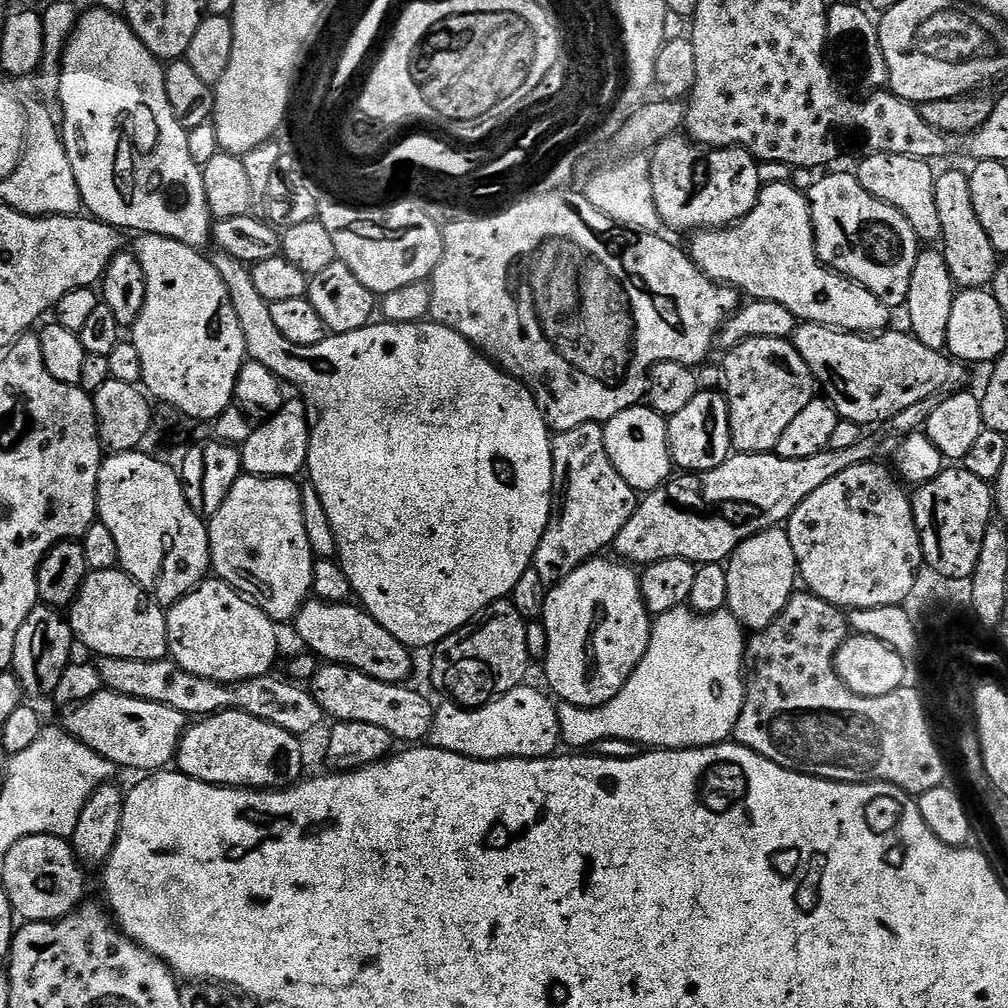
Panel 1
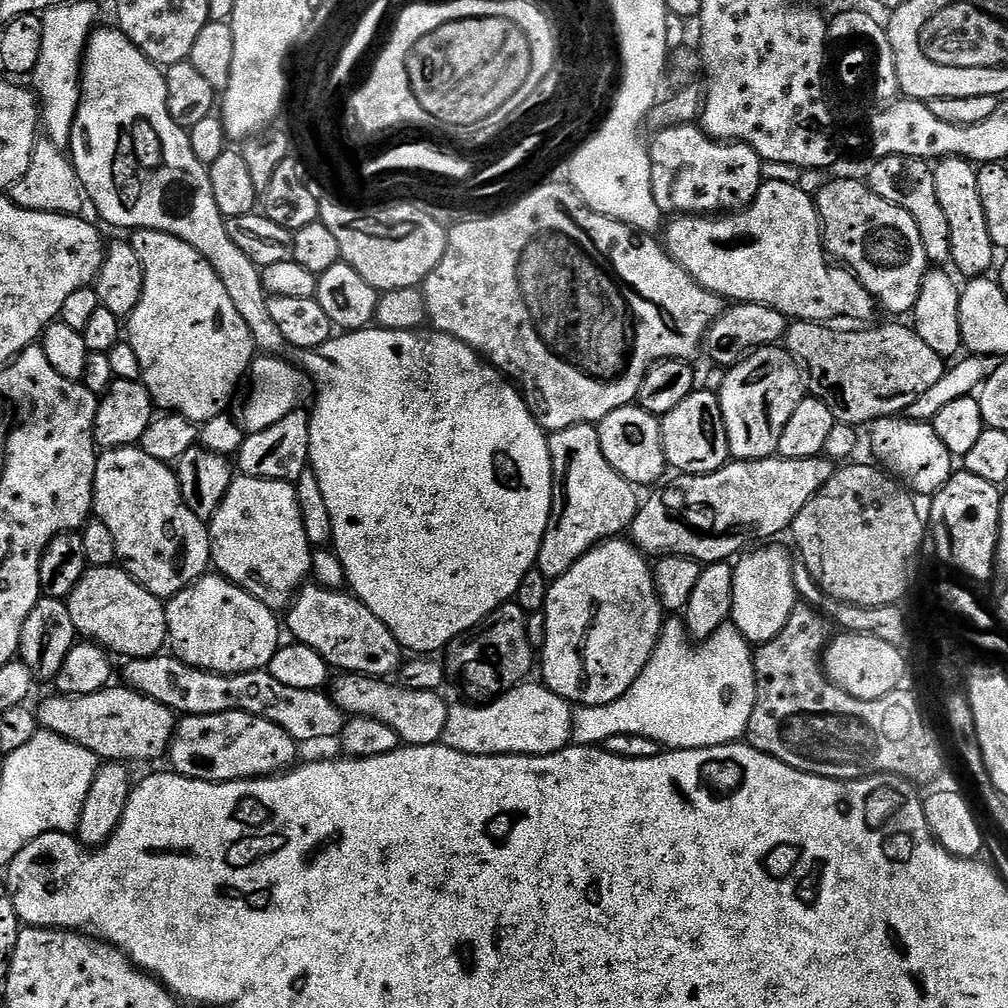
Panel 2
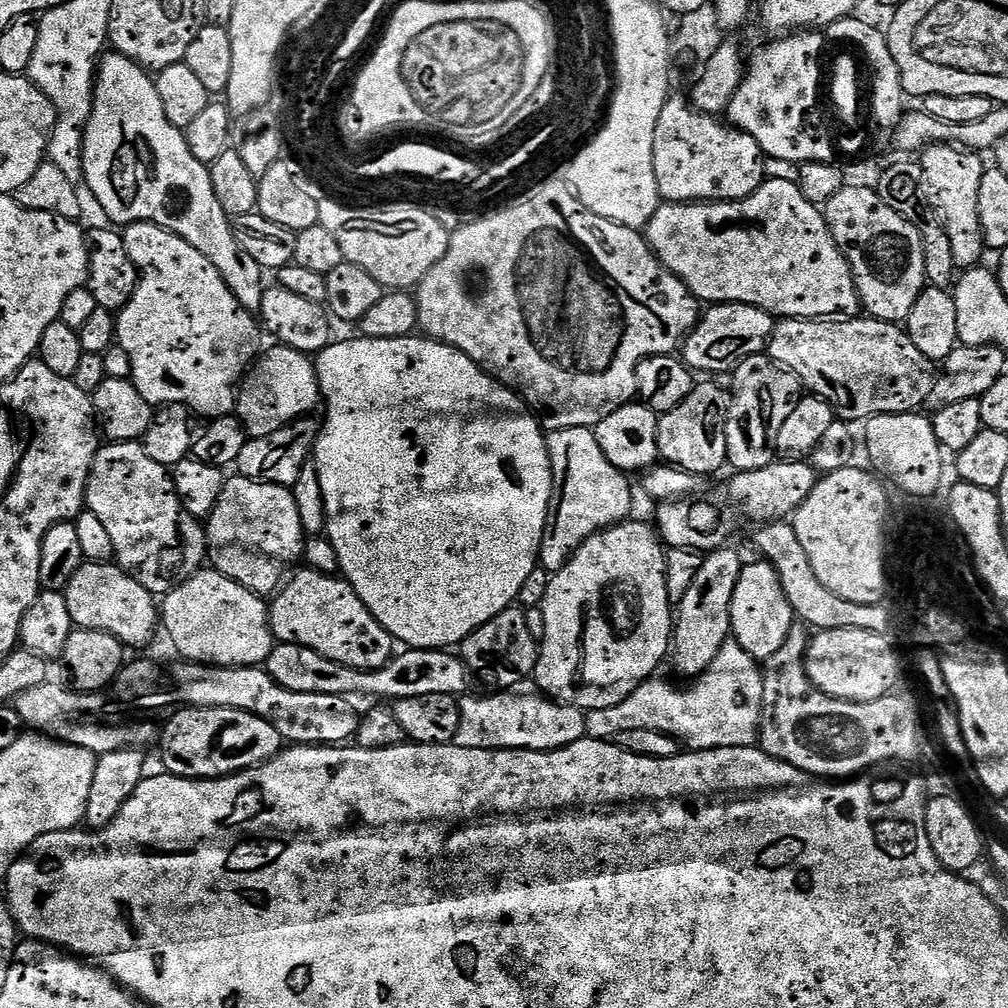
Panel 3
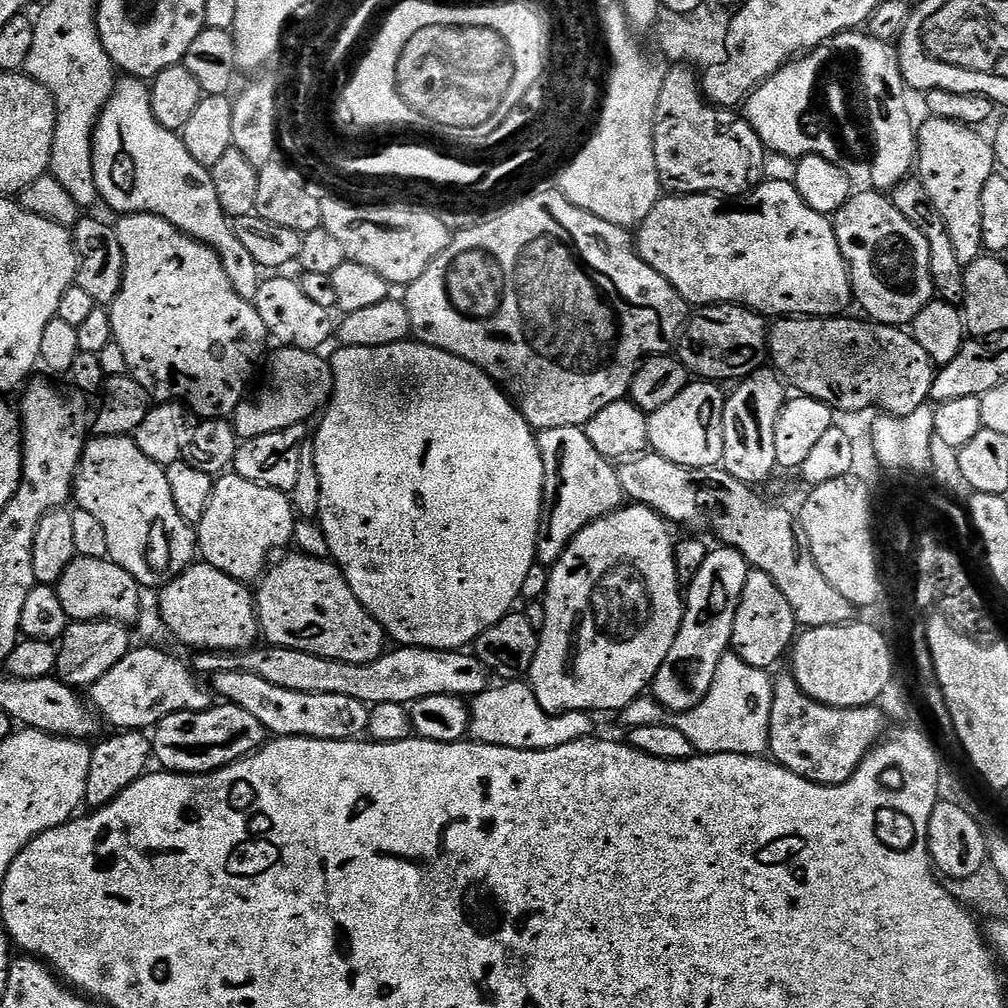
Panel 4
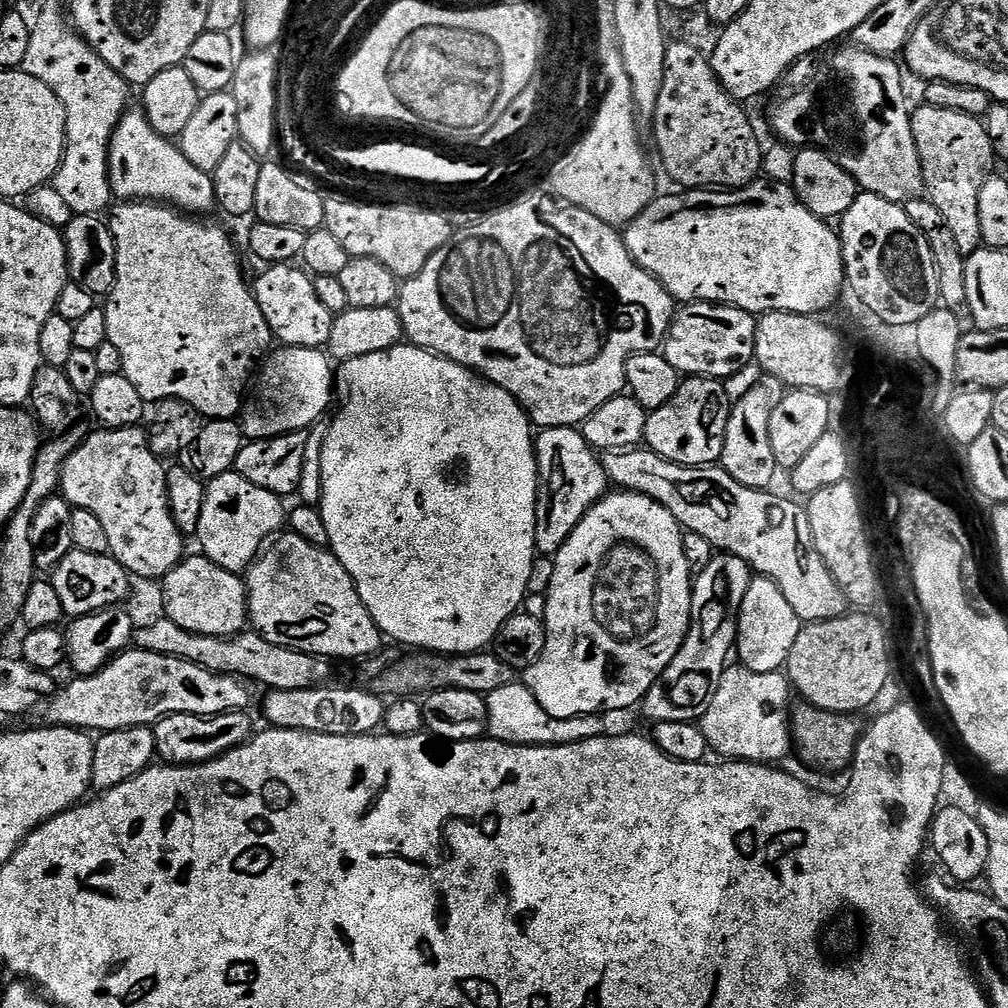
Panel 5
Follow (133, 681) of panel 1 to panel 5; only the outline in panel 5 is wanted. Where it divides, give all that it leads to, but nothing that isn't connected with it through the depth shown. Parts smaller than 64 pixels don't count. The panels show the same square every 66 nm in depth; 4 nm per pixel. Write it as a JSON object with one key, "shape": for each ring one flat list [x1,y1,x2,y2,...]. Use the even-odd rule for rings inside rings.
{"shape":[[321,686,306,690,272,690,264,700,264,716,274,728,317,732,331,736,371,736,384,723,386,700,364,688]]}

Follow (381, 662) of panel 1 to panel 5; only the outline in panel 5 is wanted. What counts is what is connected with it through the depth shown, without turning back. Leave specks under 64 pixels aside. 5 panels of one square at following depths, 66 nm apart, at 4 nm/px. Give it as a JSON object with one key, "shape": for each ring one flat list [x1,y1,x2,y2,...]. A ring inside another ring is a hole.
{"shape":[[290,530,277,535,272,543,263,549,259,558,252,561,246,573,251,627,264,636,266,642,274,642,274,646,286,646,290,650,327,658,332,662,360,660,363,656,374,655,380,648,380,640,382,641,380,627,374,622,370,610,366,610,354,586,354,578,350,578,346,566,342,566,337,556,328,548,319,548,306,542,306,538],[279,547,288,548,281,560]]}

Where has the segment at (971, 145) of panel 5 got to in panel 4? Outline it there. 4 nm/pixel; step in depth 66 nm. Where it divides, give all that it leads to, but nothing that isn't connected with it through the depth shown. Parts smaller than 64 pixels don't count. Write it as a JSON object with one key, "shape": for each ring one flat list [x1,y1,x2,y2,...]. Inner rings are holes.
{"shape":[[935,118,925,119,924,125,918,128,918,175,922,186,926,186,926,194,940,212,942,222,946,222,946,230,950,234,950,242,954,245,954,255,962,266,973,264,984,252,982,242,982,186,997,171,996,159,991,143,979,136,975,127,949,120]]}

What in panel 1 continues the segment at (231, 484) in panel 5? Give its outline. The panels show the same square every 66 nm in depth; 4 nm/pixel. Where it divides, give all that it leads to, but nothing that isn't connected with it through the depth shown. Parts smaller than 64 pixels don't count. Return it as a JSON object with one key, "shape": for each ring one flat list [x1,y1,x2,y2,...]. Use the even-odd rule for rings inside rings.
{"shape":[[242,474,234,482,230,494,226,494,226,502,218,506,218,514,207,521,211,571,219,579,225,580,235,592,247,596,274,622,295,621,312,590,314,557,310,550,310,538,306,538,306,528,302,522,301,485,296,483,292,478]]}

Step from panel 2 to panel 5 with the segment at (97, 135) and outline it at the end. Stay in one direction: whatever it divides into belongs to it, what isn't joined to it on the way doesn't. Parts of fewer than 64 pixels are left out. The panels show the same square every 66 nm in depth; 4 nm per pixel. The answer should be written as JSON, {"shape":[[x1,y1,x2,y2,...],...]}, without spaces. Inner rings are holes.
{"shape":[[140,110,125,112,114,130,108,147,108,181,113,197,124,202,167,202,188,214,204,214,200,212,216,208,211,175,198,170,169,137,158,134]]}

